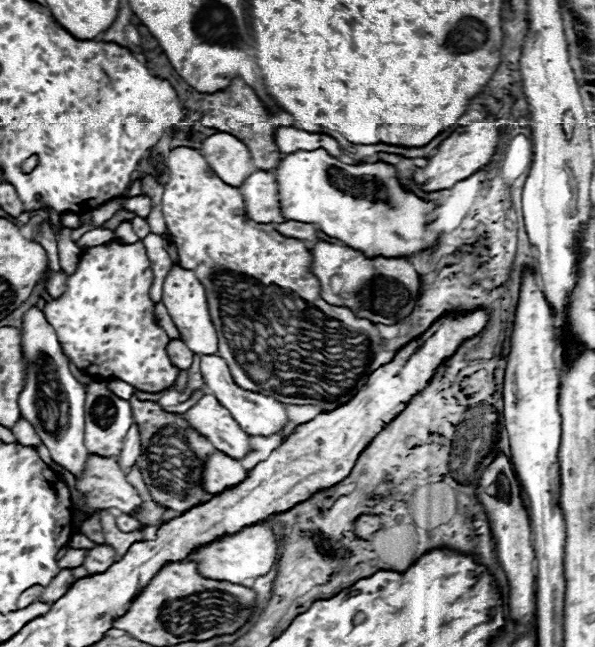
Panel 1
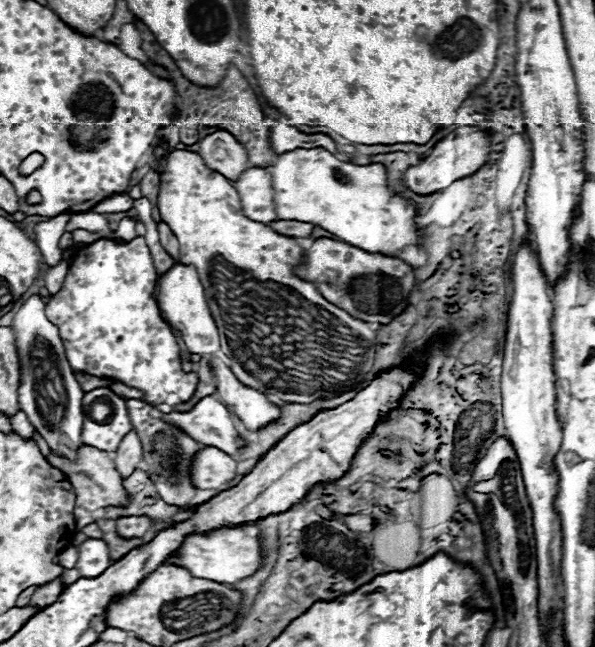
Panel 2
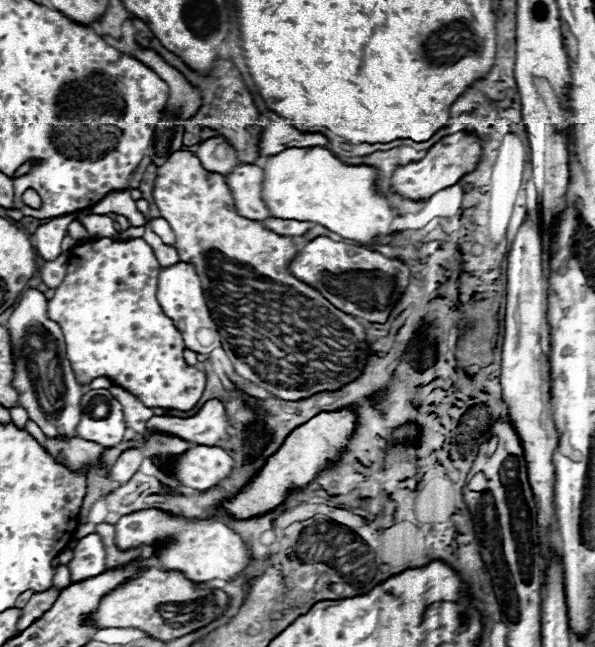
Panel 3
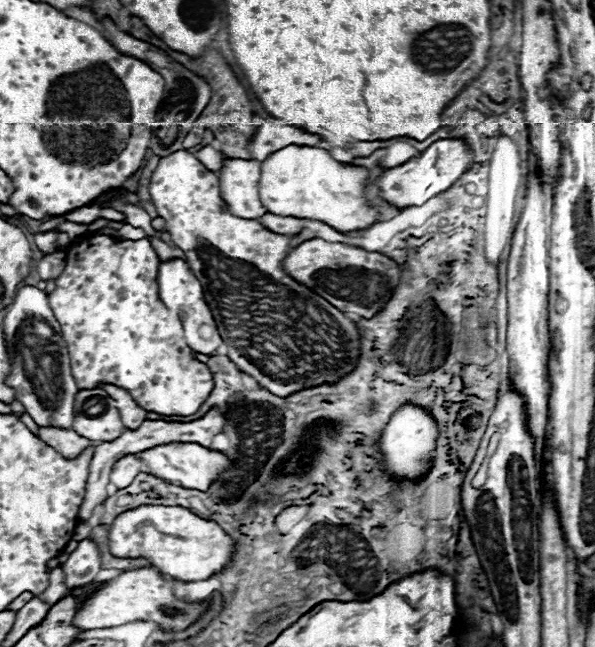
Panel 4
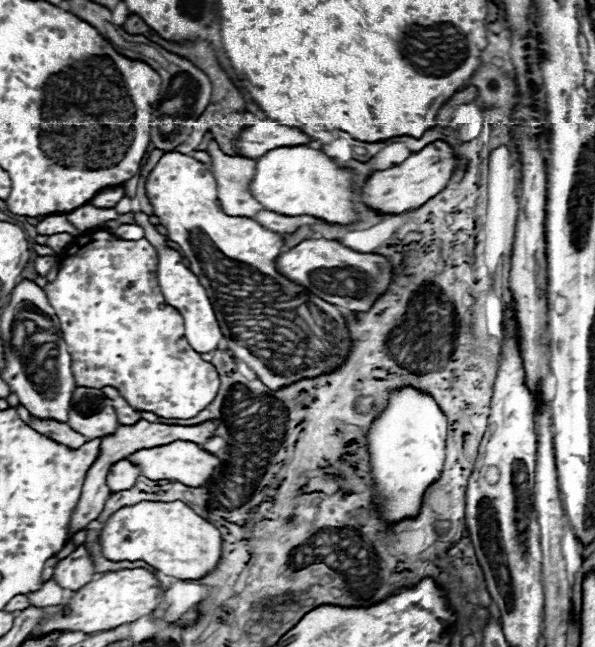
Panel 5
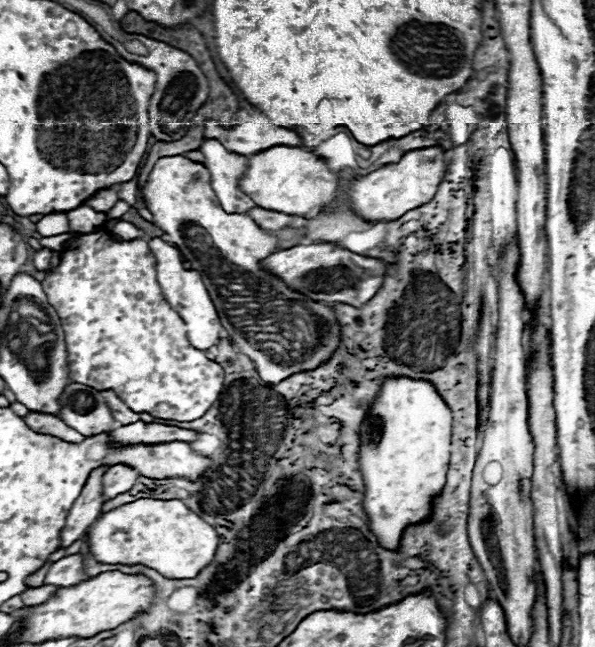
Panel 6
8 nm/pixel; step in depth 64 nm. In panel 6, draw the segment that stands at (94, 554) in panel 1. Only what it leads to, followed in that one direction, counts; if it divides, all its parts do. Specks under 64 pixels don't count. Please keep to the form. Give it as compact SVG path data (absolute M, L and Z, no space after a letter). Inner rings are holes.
M80 552L54 562L44 580L44 584L64 586L64 588L76 586L80 582L84 582L84 558Z

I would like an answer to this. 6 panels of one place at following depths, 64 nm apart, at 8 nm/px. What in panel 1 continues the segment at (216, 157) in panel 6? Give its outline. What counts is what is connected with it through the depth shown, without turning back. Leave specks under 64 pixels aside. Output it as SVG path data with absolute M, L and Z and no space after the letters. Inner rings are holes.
M258 170L238 188L246 202L248 216L258 224L282 224L286 218L280 212L278 182L272 172Z

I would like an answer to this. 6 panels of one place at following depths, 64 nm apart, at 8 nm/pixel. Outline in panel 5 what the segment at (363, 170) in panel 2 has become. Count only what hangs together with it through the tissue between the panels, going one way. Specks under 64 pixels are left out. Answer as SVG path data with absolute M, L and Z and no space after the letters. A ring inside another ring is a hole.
M282 146L256 160L256 176L250 190L264 206L264 210L286 216L314 216L330 224L348 226L358 222L354 204L354 180L356 174L352 170L340 168L318 148Z

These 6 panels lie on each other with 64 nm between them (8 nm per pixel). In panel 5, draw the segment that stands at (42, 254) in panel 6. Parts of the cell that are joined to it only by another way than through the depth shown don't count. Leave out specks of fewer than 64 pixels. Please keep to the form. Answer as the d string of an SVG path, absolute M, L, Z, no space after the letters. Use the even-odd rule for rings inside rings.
M38 256L38 258L34 260L34 268L36 268L36 272L38 272L40 276L46 276L56 264L60 264L56 256Z

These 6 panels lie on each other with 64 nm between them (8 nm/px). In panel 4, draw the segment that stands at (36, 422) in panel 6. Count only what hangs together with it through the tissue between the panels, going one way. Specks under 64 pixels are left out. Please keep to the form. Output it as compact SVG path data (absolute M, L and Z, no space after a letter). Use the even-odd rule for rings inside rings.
M40 428L40 438L52 446L56 452L60 452L64 458L74 460L78 458L88 446L92 446L94 442L90 442L88 438L78 436L74 430L50 430L50 428Z

